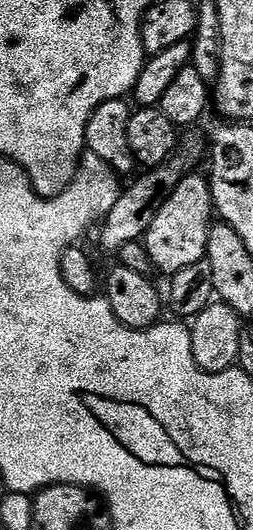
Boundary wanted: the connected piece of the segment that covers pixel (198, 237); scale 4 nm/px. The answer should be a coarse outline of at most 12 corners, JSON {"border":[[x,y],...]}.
{"border":[[188,173],[171,190],[145,246],[170,277],[204,262],[211,184]]}

